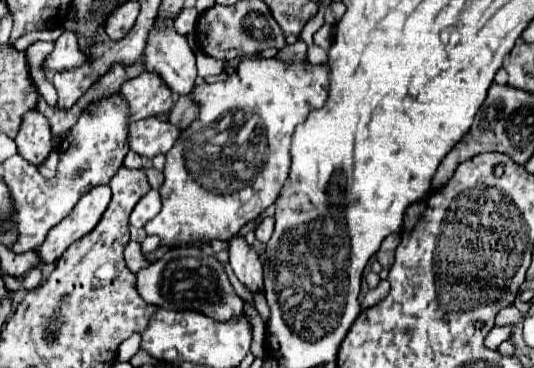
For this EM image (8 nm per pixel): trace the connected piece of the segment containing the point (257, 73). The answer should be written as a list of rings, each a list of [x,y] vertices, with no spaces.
[[[245,58],[237,64],[235,72],[227,76],[227,80],[195,86],[191,90],[191,98],[199,106],[199,114],[165,155],[165,180],[159,188],[163,208],[145,224],[147,236],[159,236],[161,248],[175,248],[183,244],[189,246],[195,242],[209,244],[211,240],[229,242],[247,222],[255,220],[277,200],[291,166],[291,134],[311,110],[325,104],[327,90],[327,64],[311,66],[309,62],[295,64],[279,58]]]

